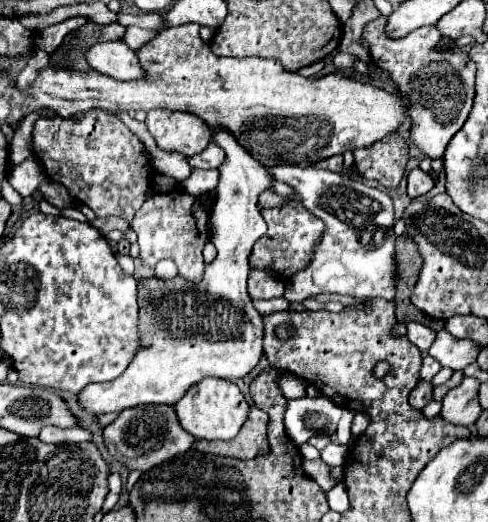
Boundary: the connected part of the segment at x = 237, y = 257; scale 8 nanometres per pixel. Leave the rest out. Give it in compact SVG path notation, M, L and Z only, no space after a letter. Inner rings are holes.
M215 130L213 140L217 146L221 146L227 152L227 160L219 168L221 178L217 186L217 198L213 212L209 216L209 236L211 242L217 246L217 258L211 262L211 266L205 268L203 280L195 286L191 286L191 282L185 282L185 278L179 276L175 276L173 280L161 280L161 278L137 280L139 310L141 310L137 322L139 352L135 354L135 358L119 378L103 384L91 384L77 394L79 406L93 416L107 412L121 412L125 408L143 406L143 404L173 406L189 390L189 386L197 384L207 376L225 378L225 380L243 378L257 366L263 354L263 320L247 294L247 274L249 274L251 248L257 242L257 238L267 232L267 224L263 222L261 212L257 208L257 198L263 190L271 188L273 178L251 154L247 154L243 146L237 144L237 140L227 130Z

